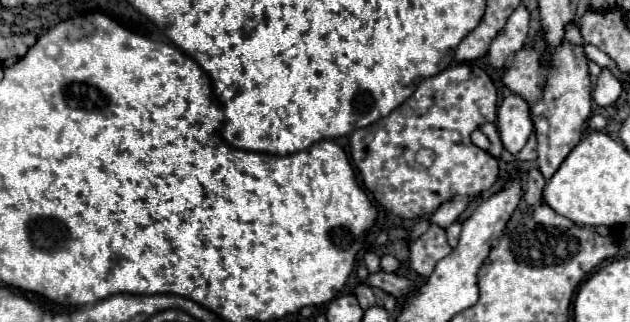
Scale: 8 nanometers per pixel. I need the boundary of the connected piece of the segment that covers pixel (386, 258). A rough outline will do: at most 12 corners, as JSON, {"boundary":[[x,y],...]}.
{"boundary":[[384,254],[380,258],[382,271],[395,273],[401,262],[392,255]]}

